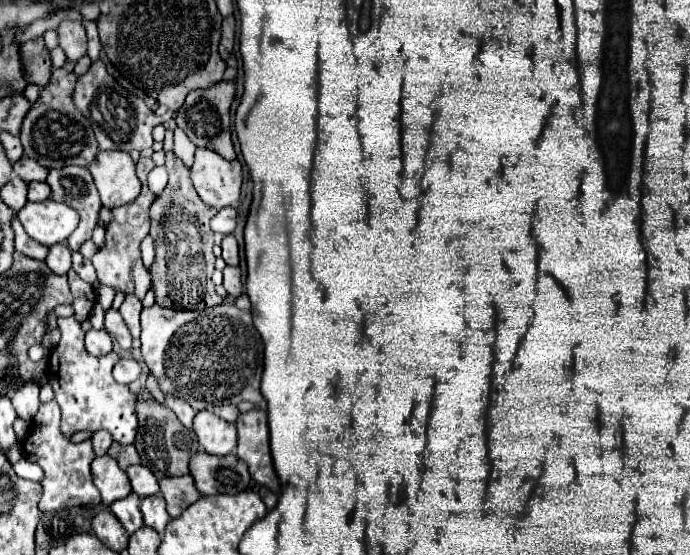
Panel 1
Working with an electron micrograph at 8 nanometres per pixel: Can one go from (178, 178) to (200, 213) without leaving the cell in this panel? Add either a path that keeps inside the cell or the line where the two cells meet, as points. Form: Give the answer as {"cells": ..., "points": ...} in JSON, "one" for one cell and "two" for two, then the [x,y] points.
{"cells":"one","points":[[201,212]]}

